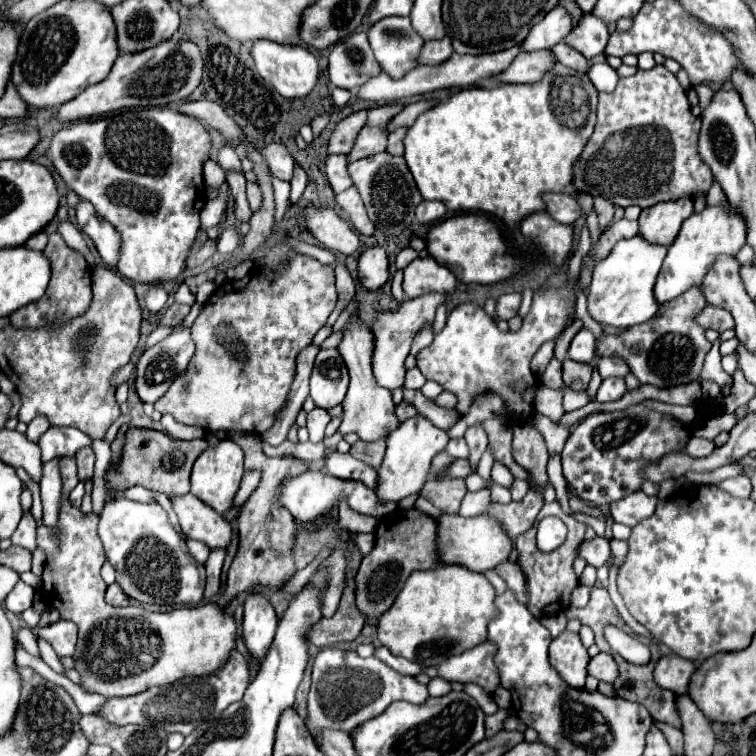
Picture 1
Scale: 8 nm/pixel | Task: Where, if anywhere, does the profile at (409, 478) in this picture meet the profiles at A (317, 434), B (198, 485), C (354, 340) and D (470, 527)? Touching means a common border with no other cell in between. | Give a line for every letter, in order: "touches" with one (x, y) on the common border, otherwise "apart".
A: apart
B: apart
C: touches (392, 431)
D: apart

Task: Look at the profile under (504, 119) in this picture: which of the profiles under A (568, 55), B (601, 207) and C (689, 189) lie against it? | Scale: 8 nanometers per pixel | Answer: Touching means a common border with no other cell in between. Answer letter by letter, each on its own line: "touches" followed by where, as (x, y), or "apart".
A: touches (571, 67)
B: apart
C: touches (587, 140)

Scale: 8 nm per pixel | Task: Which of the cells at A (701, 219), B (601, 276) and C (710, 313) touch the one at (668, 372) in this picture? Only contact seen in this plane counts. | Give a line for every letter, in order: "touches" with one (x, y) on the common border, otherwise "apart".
A: touches (680, 295)
B: touches (640, 323)
C: touches (698, 321)

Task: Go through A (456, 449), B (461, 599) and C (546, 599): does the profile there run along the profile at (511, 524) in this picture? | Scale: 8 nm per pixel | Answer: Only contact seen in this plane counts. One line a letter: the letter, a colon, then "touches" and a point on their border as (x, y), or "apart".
A: apart
B: apart
C: touches (532, 525)

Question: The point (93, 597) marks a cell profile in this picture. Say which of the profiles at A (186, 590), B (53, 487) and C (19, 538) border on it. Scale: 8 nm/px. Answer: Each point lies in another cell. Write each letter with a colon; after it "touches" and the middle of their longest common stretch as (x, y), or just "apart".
A: touches (101, 538)
B: touches (62, 501)
C: touches (36, 534)

